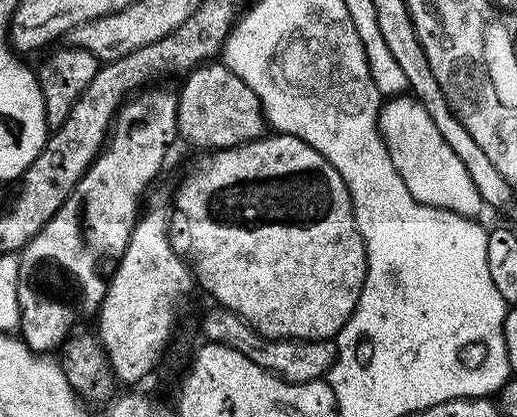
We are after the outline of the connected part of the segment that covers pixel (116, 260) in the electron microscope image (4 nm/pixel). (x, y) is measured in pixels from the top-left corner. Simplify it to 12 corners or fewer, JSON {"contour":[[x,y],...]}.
{"contour":[[177,91],[120,106],[108,141],[19,251],[19,337],[99,315],[178,138]]}

